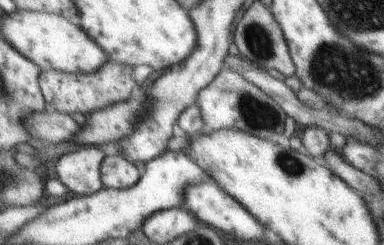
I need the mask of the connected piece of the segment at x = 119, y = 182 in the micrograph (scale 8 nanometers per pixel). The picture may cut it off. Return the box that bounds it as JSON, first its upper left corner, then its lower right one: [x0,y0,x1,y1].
[102,156,141,189]

